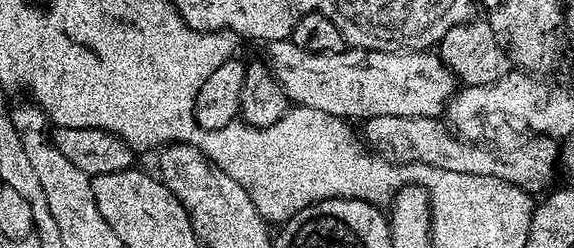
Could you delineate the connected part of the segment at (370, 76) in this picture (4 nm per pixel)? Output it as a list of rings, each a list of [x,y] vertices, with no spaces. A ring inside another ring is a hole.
[[[291,39],[270,41],[267,64],[294,106],[315,107],[327,115],[368,119],[379,115],[440,118],[459,82],[433,51],[379,51],[346,47],[338,53],[312,53],[295,47]]]

